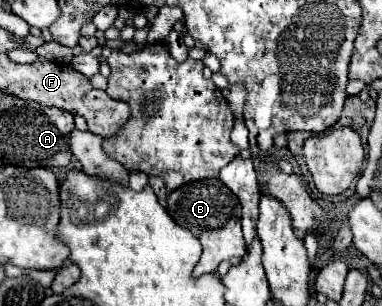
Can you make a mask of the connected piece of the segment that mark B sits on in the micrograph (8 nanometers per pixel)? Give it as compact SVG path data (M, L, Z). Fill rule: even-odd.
M218 178L190 182L174 192L170 192L168 194L168 212L180 226L188 228L202 242L202 256L192 272L196 278L206 272L216 272L216 268L222 260L228 260L232 256L242 258L246 254L246 242L244 242L242 230L240 230L242 206L240 206L238 198L232 194L232 190L226 188Z

